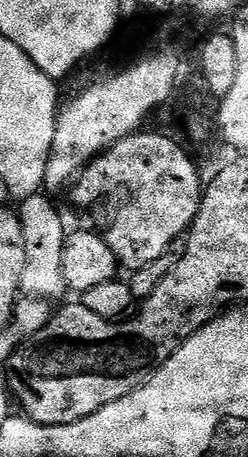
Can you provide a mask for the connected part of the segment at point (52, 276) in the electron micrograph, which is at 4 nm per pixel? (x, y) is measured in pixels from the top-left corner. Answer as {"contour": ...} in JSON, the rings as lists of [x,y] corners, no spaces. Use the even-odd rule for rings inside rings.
{"contour":[[[39,192],[21,201],[18,215],[22,222],[26,245],[26,263],[20,283],[21,293],[27,297],[55,300],[67,295],[65,275],[62,274],[62,250],[65,246],[66,227],[49,195]]]}

